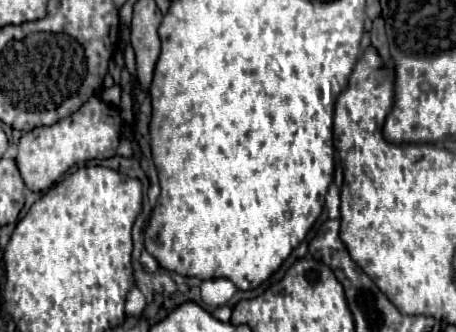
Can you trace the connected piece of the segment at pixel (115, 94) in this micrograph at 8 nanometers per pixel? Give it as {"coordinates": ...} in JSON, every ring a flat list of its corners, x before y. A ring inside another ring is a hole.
{"coordinates":[[113,85,110,88,104,88,99,96,103,97,103,101,107,101,110,105,119,105,119,101,121,101,121,87]]}

